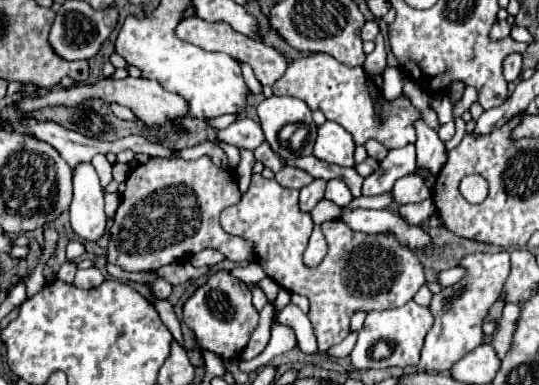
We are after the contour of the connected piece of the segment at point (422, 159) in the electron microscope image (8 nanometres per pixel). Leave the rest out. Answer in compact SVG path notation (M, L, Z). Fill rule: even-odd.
M415 122L417 128L417 172L421 168L429 168L433 174L441 170L447 162L447 148L445 142L437 136L435 130L431 130L425 122Z

